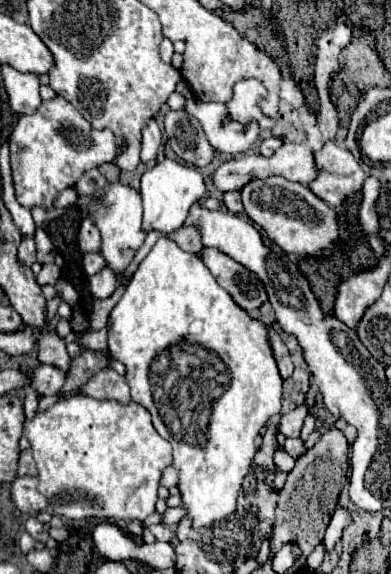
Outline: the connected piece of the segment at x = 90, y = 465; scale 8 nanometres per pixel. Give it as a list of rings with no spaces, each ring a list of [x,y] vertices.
[[[84,395],[66,397],[46,411],[38,411],[32,419],[26,419],[24,435],[30,441],[38,465],[38,487],[54,513],[66,519],[96,517],[116,521],[142,521],[154,513],[160,473],[172,463],[172,447],[156,433],[148,411],[138,403],[120,405],[116,401],[98,401]]]

